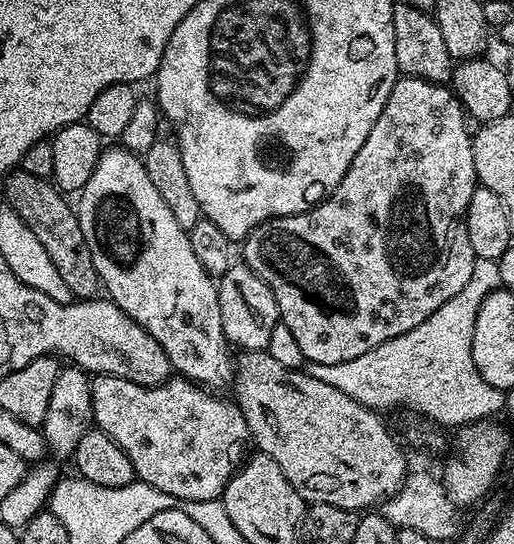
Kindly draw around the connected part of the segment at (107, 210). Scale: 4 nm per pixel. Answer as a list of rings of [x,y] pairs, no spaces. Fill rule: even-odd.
[[[124,146],[118,148],[106,147],[101,153],[99,162],[95,166],[95,174],[91,174],[91,178],[87,178],[87,186],[83,186],[79,193],[81,201],[75,204],[79,226],[82,227],[83,236],[86,239],[87,246],[91,250],[91,258],[94,259],[94,270],[98,272],[98,278],[103,285],[104,291],[107,293],[108,299],[114,304],[118,304],[127,315],[135,322],[139,322],[139,326],[143,326],[151,334],[151,338],[155,338],[155,342],[159,342],[159,346],[163,346],[163,350],[168,354],[169,360],[173,364],[173,372],[180,374],[193,383],[202,385],[210,390],[221,390],[221,387],[232,385],[233,373],[235,371],[235,360],[231,353],[231,345],[225,339],[223,334],[223,326],[219,318],[219,294],[214,277],[207,274],[207,270],[203,270],[203,266],[199,266],[199,258],[195,258],[194,252],[191,250],[191,242],[189,241],[188,231],[179,226],[179,222],[175,222],[171,209],[167,207],[167,202],[163,202],[163,198],[159,195],[159,190],[155,190],[155,182],[151,182],[151,178],[145,169],[145,161],[136,152],[130,152]]]

